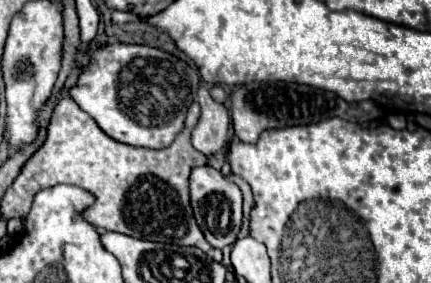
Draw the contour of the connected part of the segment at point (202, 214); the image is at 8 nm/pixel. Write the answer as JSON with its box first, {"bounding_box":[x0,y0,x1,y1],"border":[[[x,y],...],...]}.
{"bounding_box":[190,166,242,248],"border":[[[198,166],[190,174],[190,204],[194,210],[194,218],[210,242],[212,248],[224,248],[228,244],[236,242],[240,224],[242,224],[242,192],[240,188],[226,180],[220,170],[214,170],[212,166]]]}

